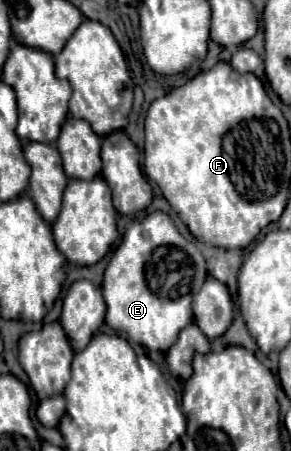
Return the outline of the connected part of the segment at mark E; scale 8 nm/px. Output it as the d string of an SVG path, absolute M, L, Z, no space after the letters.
M162 211L148 213L146 217L134 219L128 223L126 233L122 237L120 247L114 251L106 271L104 271L104 283L102 283L102 295L106 301L105 323L112 329L126 335L130 341L150 349L150 351L166 351L174 343L174 337L178 337L180 329L184 329L192 321L192 293L186 293L178 299L160 299L154 295L144 277L144 263L150 259L152 251L160 245L174 245L190 255L192 263L204 263L202 255L198 253L196 245L186 241L170 215Z

